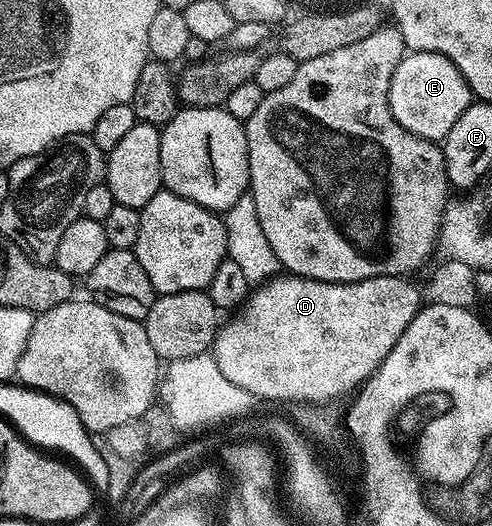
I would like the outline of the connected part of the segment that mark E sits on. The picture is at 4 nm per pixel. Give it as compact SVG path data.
M407 52L396 67L390 84L390 110L408 131L435 143L446 140L448 131L472 104L472 94L462 72L439 53Z

